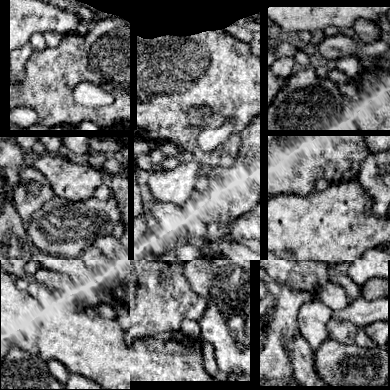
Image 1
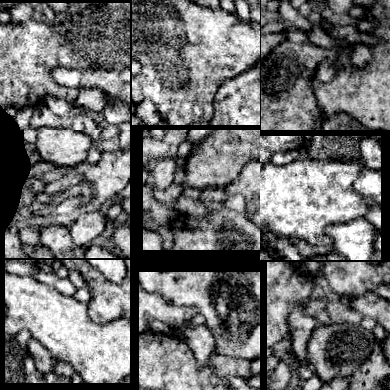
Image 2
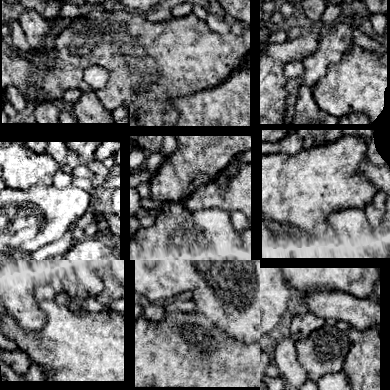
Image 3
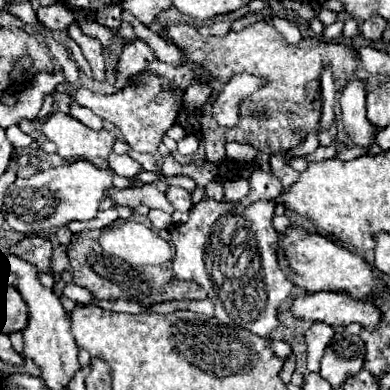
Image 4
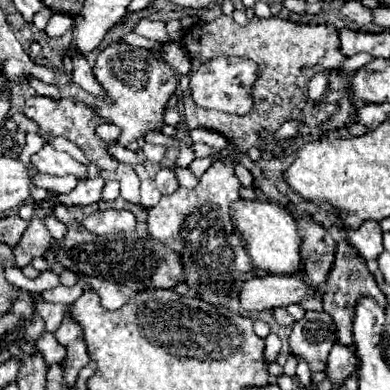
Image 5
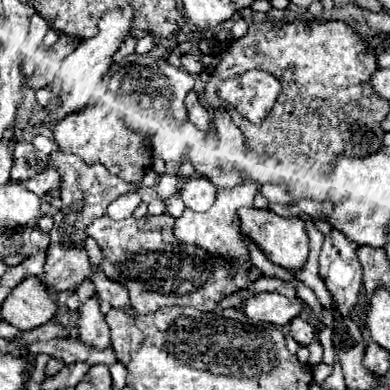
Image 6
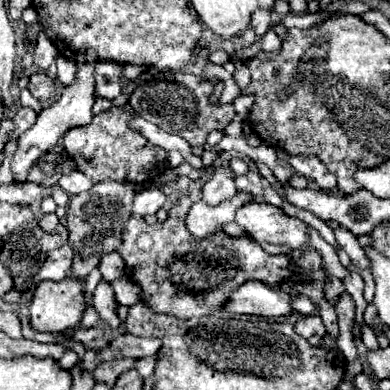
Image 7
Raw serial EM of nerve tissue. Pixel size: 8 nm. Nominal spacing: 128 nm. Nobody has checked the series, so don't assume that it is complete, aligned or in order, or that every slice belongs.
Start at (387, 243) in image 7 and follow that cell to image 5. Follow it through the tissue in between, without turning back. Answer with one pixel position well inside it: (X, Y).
(351, 280)

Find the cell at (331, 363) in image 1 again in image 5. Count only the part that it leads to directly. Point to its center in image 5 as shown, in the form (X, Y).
(311, 339)

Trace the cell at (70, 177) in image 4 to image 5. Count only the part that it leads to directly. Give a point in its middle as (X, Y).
(3, 183)

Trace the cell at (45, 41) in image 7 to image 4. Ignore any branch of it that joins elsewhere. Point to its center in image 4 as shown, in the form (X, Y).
(56, 17)

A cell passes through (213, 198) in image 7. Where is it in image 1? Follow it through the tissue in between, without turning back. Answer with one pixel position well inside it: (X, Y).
(168, 216)

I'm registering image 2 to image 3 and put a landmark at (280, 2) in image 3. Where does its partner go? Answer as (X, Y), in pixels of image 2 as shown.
(320, 7)

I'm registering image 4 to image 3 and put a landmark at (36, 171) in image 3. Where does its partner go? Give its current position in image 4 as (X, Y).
(83, 149)

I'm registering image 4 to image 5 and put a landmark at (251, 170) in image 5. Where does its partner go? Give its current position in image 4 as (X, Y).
(278, 189)

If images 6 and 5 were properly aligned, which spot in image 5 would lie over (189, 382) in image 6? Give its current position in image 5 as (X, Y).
(161, 367)

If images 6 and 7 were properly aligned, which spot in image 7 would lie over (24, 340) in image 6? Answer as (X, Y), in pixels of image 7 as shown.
(40, 349)

